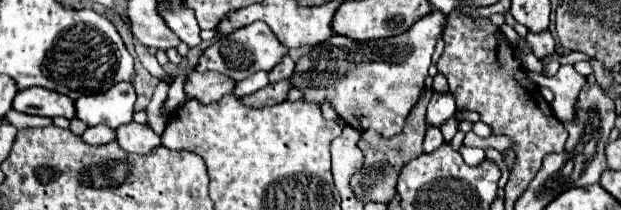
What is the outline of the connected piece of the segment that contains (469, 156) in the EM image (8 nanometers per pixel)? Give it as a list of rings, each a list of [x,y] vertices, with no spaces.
[[[460,146],[460,154],[462,154],[462,158],[464,158],[464,162],[466,164],[470,164],[470,166],[476,166],[476,164],[480,164],[482,160],[484,160],[484,150],[480,150],[480,148],[472,148],[472,146]]]

